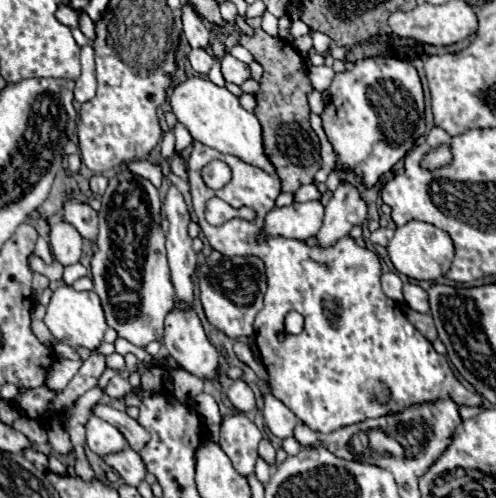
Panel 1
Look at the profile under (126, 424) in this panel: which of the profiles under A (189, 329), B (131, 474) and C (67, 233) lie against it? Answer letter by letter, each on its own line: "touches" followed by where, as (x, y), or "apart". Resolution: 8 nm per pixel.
A: apart
B: touches (132, 448)
C: apart

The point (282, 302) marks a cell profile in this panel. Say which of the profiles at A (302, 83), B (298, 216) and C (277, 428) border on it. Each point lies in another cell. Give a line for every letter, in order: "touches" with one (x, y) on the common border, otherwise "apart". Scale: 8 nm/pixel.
A: touches (279, 181)
B: touches (275, 236)
C: touches (283, 403)

